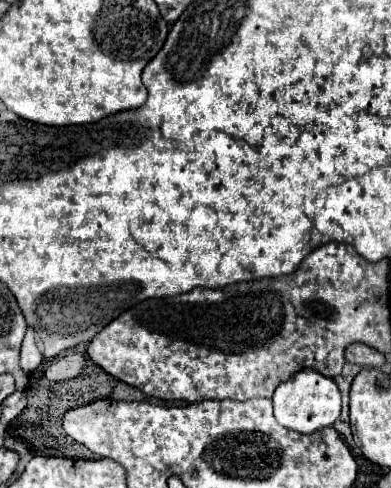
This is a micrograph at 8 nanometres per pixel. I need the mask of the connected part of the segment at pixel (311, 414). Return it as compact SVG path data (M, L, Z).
M300 370L294 376L290 376L286 382L282 382L274 396L274 416L276 420L296 432L310 434L320 428L332 426L336 418L340 416L340 390L332 378L322 376L316 370Z

